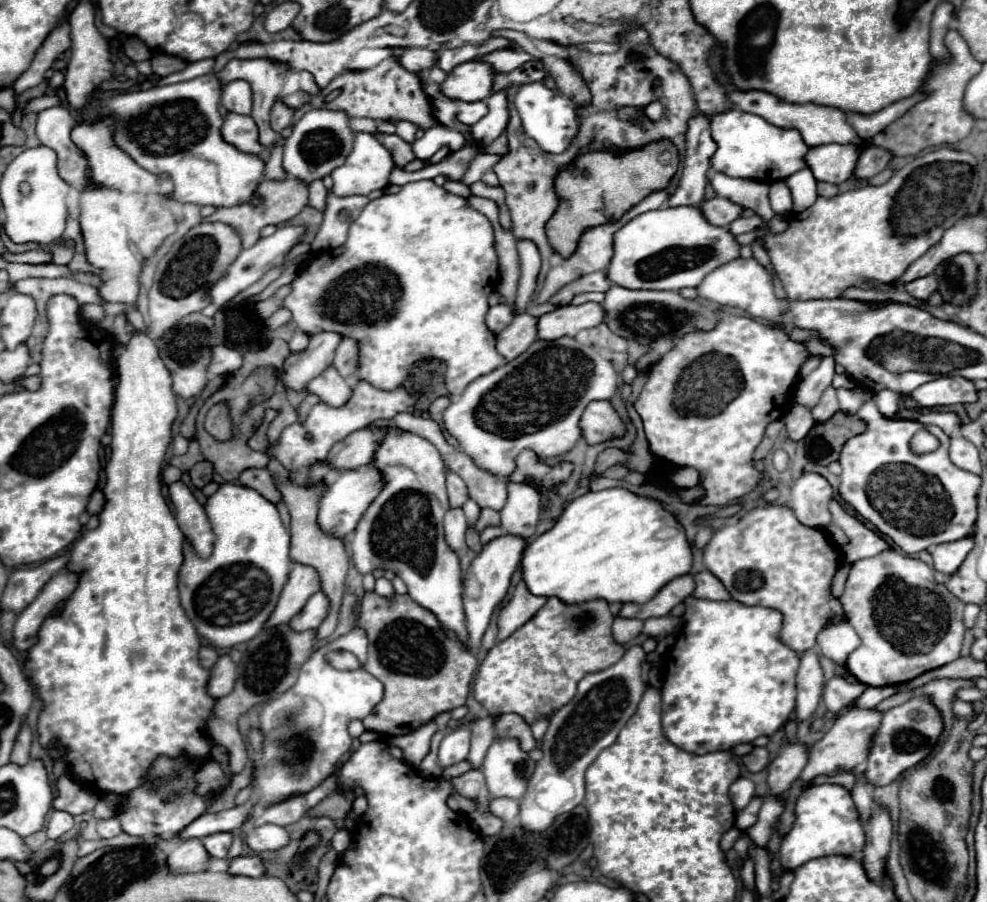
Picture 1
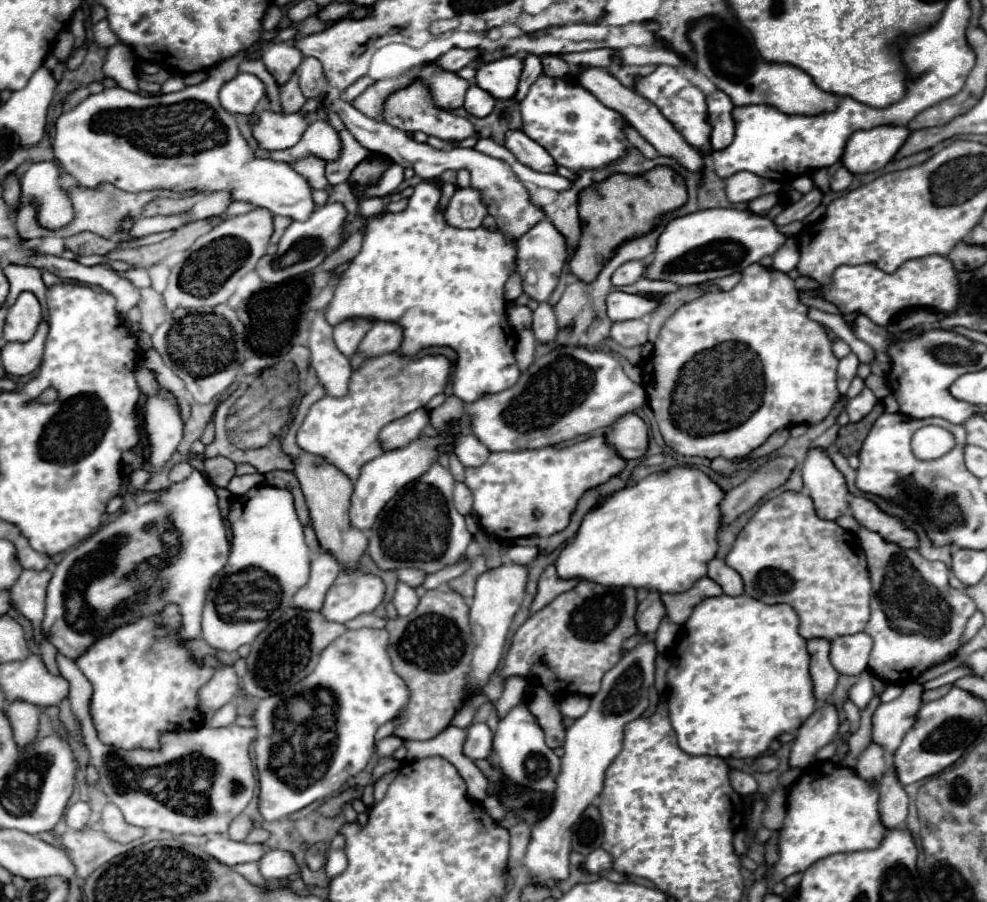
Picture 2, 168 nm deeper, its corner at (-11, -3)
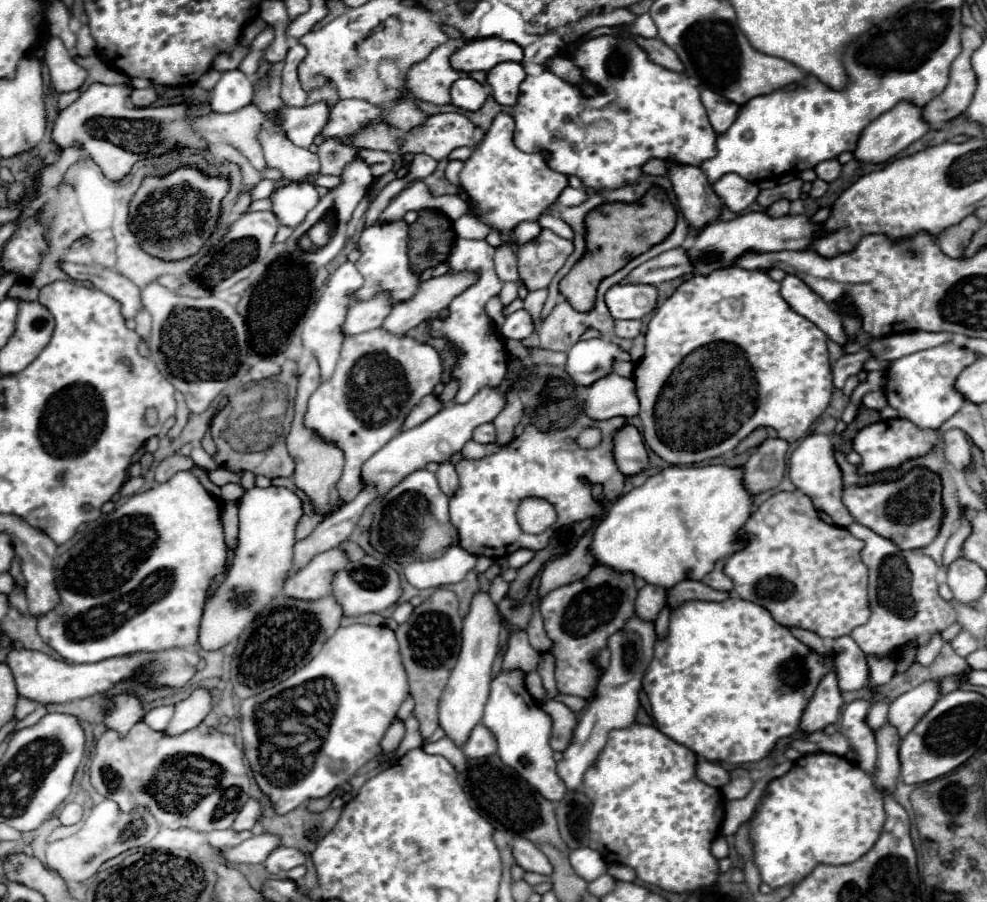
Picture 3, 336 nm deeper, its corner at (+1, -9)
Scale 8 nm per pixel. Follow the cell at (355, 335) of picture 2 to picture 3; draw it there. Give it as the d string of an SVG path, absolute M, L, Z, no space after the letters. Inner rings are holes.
M387 291L377 293L369 301L357 301L347 313L343 333L357 335L357 333L381 327L381 323L389 315L389 309L393 309L393 301L391 301Z

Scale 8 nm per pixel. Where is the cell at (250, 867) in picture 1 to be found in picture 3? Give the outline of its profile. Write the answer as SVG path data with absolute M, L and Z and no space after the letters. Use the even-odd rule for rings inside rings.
M277 847L265 861L265 867L271 875L279 875L283 871L289 871L297 865L305 863L305 855L299 849L293 847Z

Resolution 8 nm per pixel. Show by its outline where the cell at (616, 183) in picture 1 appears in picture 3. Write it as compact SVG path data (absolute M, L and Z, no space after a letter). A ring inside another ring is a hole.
M661 187L651 189L641 203L605 203L593 209L585 217L587 225L587 251L583 259L561 279L561 293L577 311L593 309L593 301L597 295L597 285L613 275L615 271L623 269L633 257L645 253L653 245L661 243L675 227L675 207L671 205L667 193Z

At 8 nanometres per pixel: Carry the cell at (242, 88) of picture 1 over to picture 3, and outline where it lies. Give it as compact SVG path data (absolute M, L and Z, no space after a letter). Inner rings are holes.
M239 69L225 71L215 89L211 91L211 109L217 113L233 113L249 105L251 97L253 97L251 79Z

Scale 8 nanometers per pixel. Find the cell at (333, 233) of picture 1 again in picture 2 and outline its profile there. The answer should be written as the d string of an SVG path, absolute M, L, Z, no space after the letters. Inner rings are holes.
M369 197L369 199L363 199L359 203L359 209L357 209L357 215L363 217L363 219L373 219L375 215L383 213L385 211L385 203L379 199L379 197Z

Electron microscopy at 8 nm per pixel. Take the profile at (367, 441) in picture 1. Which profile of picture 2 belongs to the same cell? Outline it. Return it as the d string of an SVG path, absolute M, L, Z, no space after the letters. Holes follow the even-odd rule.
M425 409L413 411L389 425L385 425L379 433L379 447L383 451L393 451L393 447L405 447L405 443L411 443L421 435L425 425L429 423L429 413Z

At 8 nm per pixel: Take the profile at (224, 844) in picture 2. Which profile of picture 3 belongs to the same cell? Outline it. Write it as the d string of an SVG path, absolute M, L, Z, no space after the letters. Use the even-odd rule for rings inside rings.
M261 833L253 835L251 839L243 841L237 847L231 849L221 849L225 855L225 863L235 865L235 863L263 863L273 849L279 847L279 837L273 833Z

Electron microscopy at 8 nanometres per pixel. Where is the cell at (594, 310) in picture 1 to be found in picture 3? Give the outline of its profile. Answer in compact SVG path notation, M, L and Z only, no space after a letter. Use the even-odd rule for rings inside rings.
M647 283L613 285L607 291L605 301L615 319L641 319L655 309L657 289Z

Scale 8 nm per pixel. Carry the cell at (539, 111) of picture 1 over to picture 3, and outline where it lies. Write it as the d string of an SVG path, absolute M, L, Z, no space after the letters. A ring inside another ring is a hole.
M613 35L583 39L577 43L577 49L571 59L581 69L583 77L601 89L593 97L587 97L581 93L577 85L563 81L551 71L543 71L537 77L527 77L521 83L519 101L513 113L517 123L515 145L521 151L549 151L547 161L551 169L557 169L565 175L577 175L583 181L583 185L591 189L617 189L621 185L633 185L641 181L641 177L645 175L643 165L649 159L665 159L683 165L701 165L701 161L717 153L717 133L713 131L707 119L699 87L693 85L693 81L685 73L675 73L649 61L647 53L633 39L619 39Z

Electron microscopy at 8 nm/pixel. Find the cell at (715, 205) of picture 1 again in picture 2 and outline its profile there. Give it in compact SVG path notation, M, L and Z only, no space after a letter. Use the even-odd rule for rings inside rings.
M771 193L771 195L763 195L759 199L753 199L751 203L747 203L749 211L757 211L757 215L767 215L767 211L779 201L779 195Z

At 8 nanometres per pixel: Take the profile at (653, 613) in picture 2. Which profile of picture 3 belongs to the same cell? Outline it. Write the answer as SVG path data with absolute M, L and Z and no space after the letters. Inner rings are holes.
M645 585L635 601L635 613L641 619L649 619L655 621L657 613L665 607L667 603L667 589L655 587L655 585Z

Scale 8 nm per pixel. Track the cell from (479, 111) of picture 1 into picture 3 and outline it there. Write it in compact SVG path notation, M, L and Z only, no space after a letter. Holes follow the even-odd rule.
M469 75L457 79L451 85L451 101L461 109L477 111L485 103L485 99L487 99L487 89Z

